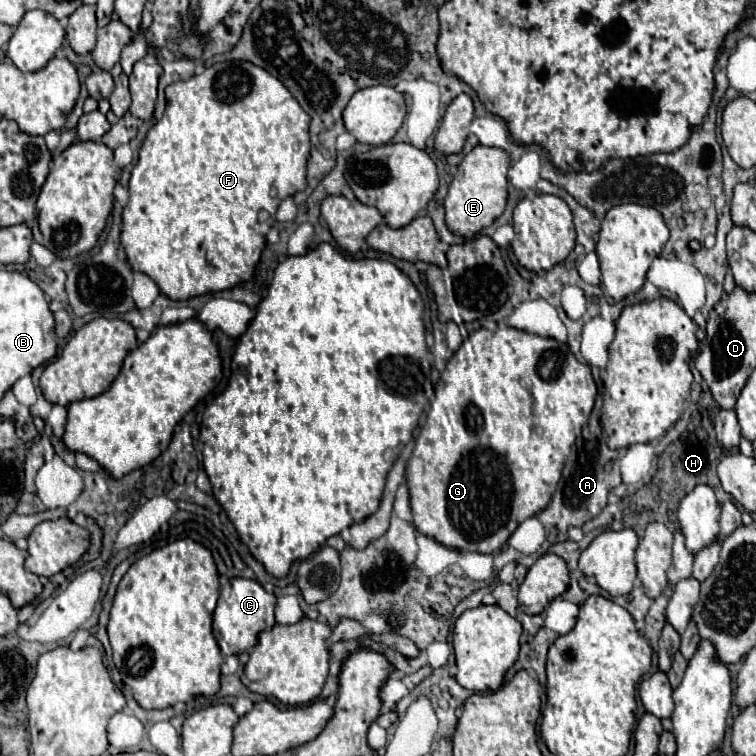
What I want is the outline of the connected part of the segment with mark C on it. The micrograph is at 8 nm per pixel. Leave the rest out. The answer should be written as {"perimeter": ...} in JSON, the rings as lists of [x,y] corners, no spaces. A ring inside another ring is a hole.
{"perimeter":[[[230,578],[228,586],[220,588],[218,606],[214,610],[214,638],[222,650],[222,654],[240,654],[252,648],[258,640],[258,632],[268,630],[276,624],[274,620],[276,596],[266,592],[256,580],[246,578]]]}

